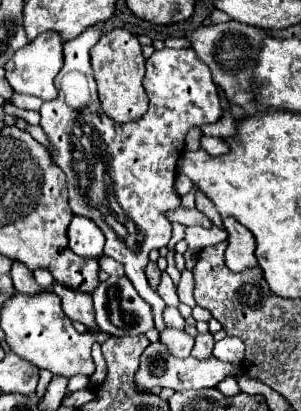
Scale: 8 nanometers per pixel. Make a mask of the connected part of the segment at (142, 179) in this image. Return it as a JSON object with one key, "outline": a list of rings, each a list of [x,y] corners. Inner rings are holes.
{"outline":[[[104,22],[88,28],[78,38],[64,44],[64,66],[54,80],[60,94],[56,100],[42,104],[40,126],[54,148],[54,164],[66,174],[72,212],[88,216],[98,224],[106,236],[104,254],[124,264],[126,276],[138,294],[152,306],[156,329],[146,332],[145,336],[153,343],[159,340],[159,332],[166,326],[162,318],[166,302],[150,288],[146,280],[144,270],[150,262],[148,254],[154,248],[168,246],[172,238],[172,224],[166,212],[180,206],[174,180],[178,172],[178,156],[182,156],[188,130],[192,126],[220,120],[224,110],[220,106],[212,74],[196,52],[192,48],[164,48],[152,54],[160,58],[145,61],[143,86],[150,98],[150,108],[142,118],[130,122],[130,132],[122,132],[124,128],[102,112],[90,68],[90,50],[104,34],[102,26]],[[68,78],[88,82],[90,102],[86,106],[72,108],[66,102],[62,82]]]}

